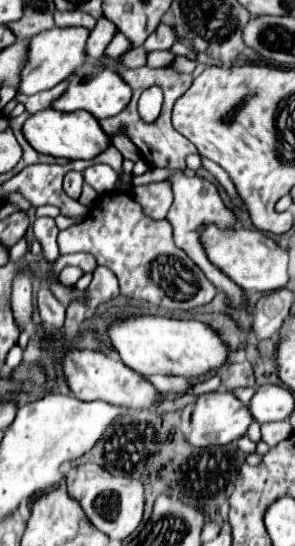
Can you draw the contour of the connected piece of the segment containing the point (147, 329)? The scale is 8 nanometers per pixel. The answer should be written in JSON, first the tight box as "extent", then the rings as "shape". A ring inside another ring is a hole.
{"extent":[109,317,229,377],"shape":[[[129,317],[117,321],[109,329],[113,347],[119,351],[125,365],[141,375],[167,375],[167,377],[201,377],[213,369],[227,363],[229,347],[221,339],[219,331],[201,323],[187,319],[167,319],[167,317]]]}

